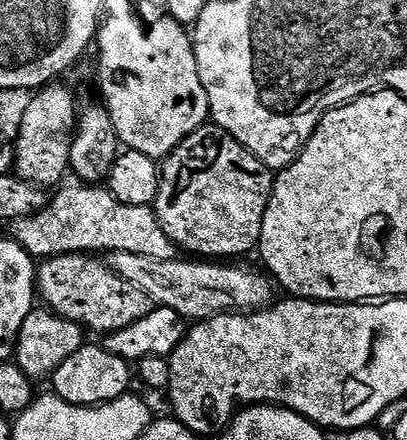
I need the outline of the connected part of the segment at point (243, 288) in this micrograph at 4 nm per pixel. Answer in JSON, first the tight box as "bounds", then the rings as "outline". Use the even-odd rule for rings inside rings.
{"bounds":[105,251,273,323],"outline":[[[129,251],[106,254],[105,260],[113,272],[125,279],[125,283],[133,283],[137,291],[145,291],[156,306],[177,311],[177,315],[191,323],[206,321],[218,313],[253,313],[257,309],[266,309],[273,301],[272,282],[262,272],[238,269],[235,263],[212,263],[207,259],[162,261],[132,255]]]}

